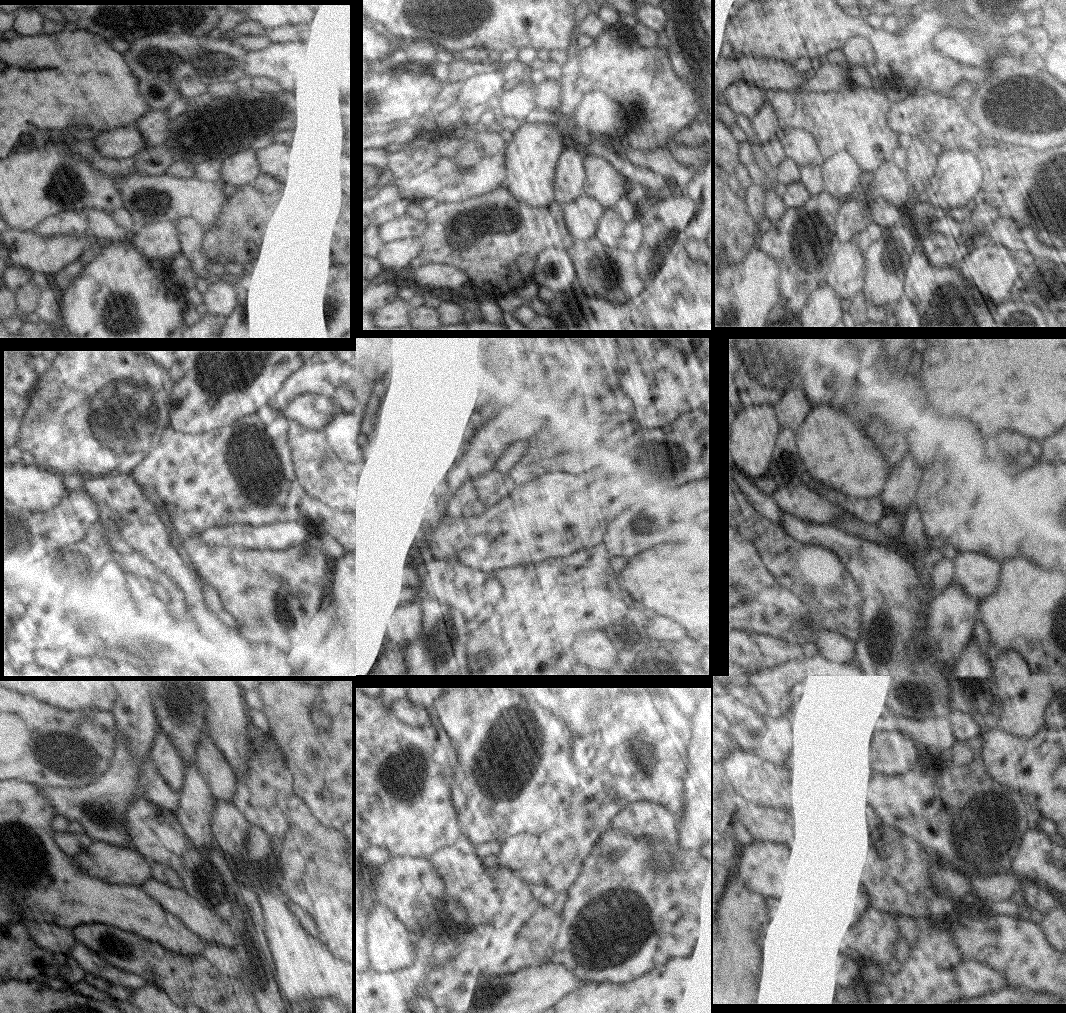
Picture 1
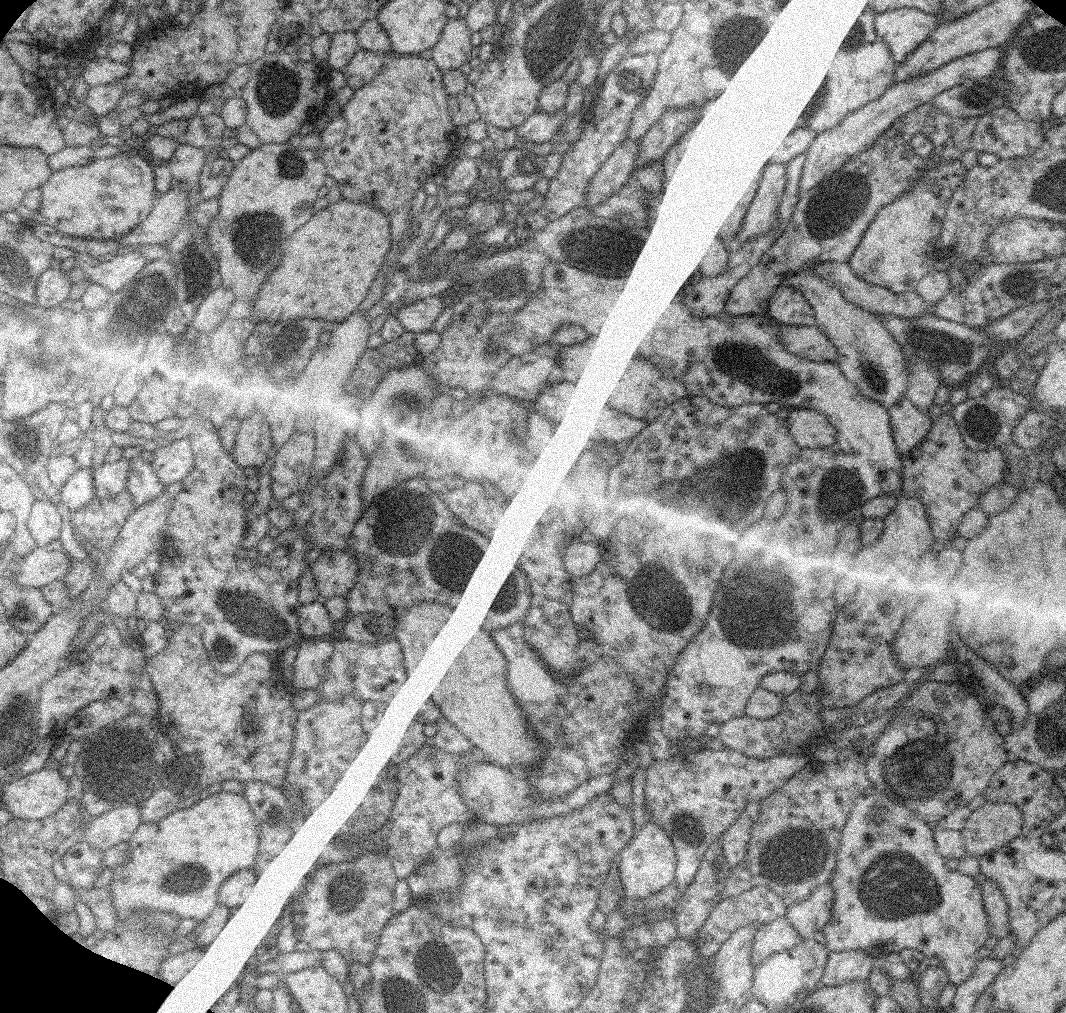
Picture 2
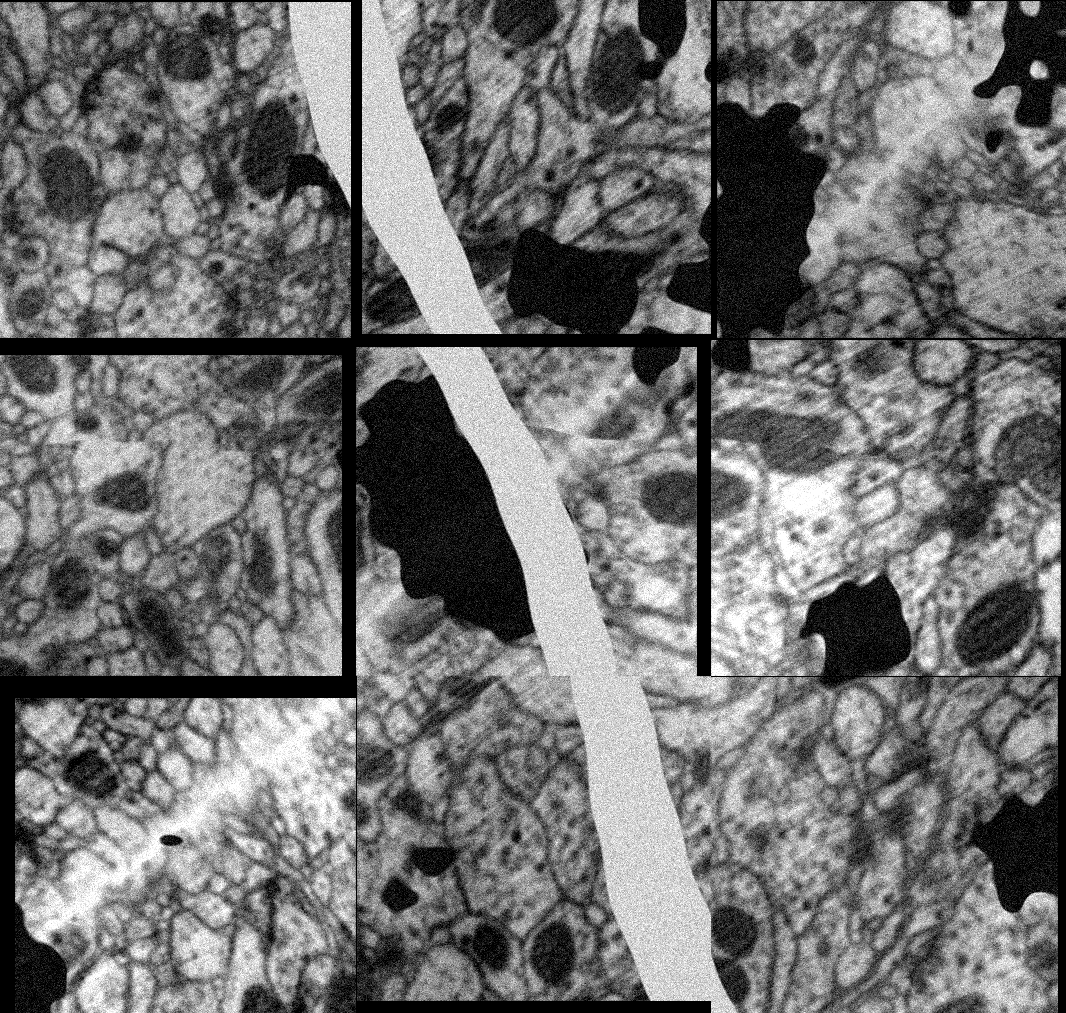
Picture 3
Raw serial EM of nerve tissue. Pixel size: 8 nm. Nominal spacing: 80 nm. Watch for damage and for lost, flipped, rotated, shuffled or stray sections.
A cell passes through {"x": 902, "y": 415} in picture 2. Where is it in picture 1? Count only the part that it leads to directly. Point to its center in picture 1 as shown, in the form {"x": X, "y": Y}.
{"x": 977, "y": 574}

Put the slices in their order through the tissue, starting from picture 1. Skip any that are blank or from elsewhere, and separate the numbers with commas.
1, 3, 2

